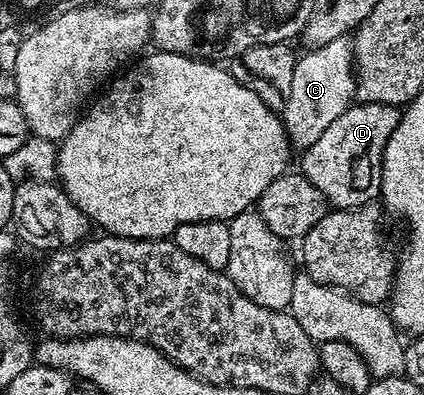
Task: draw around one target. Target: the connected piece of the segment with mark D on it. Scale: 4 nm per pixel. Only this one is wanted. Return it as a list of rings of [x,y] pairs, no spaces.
[[[359,103],[345,109],[313,145],[302,152],[301,174],[323,195],[332,208],[354,211],[378,200],[383,180],[383,150],[399,124],[400,108],[380,103]]]

